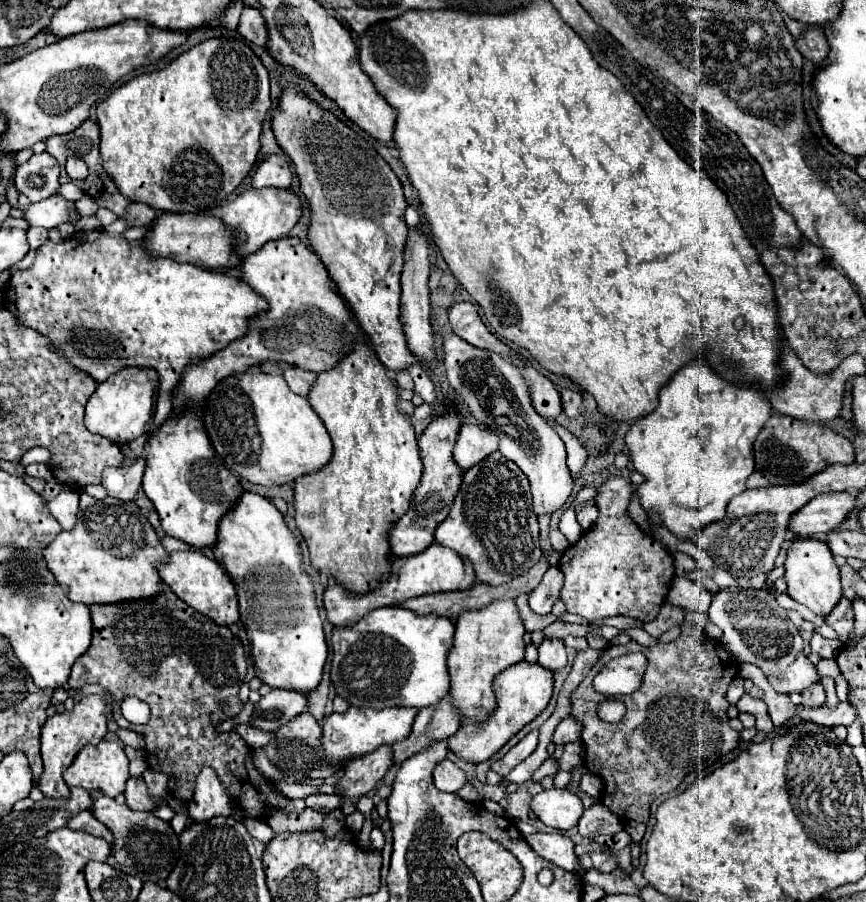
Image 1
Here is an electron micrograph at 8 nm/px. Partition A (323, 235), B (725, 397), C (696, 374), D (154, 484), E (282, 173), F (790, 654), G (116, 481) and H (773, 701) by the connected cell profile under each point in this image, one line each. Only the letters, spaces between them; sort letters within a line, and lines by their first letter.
A
B C
D
E
F
G
H

